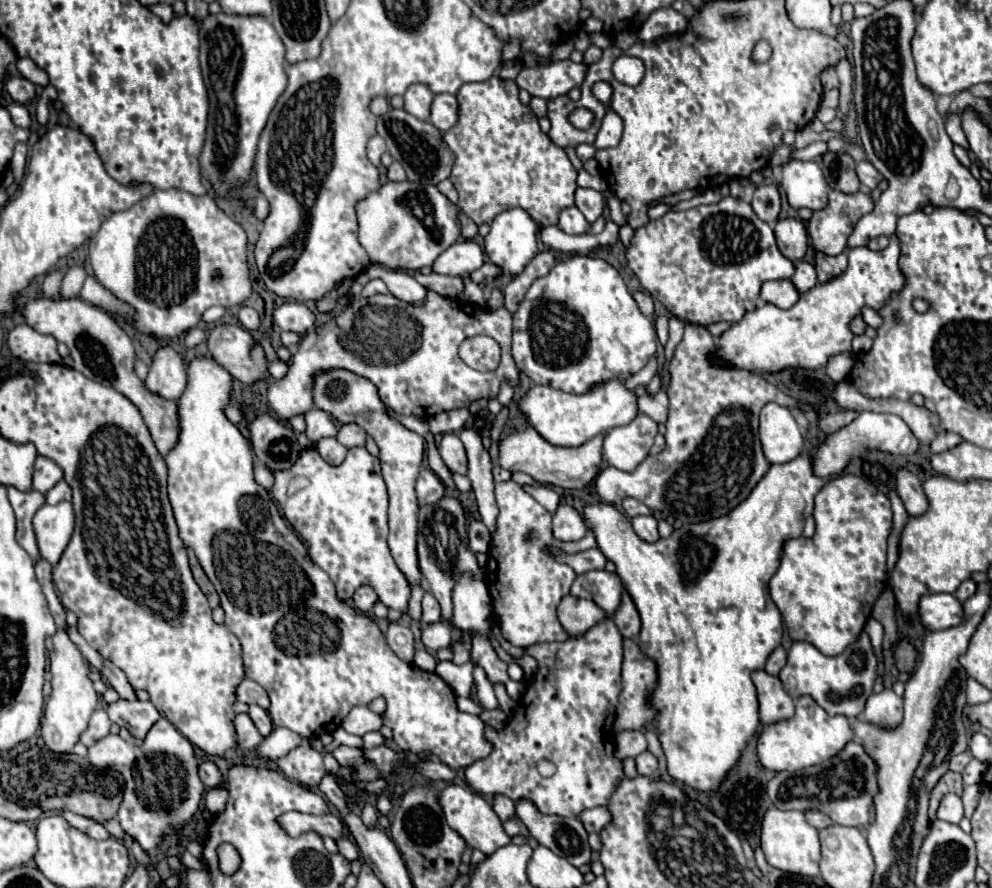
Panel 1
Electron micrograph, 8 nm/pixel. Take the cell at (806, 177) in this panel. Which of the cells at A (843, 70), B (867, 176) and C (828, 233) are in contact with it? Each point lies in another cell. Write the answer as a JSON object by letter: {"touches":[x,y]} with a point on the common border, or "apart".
{"A":"apart","B":"apart","C":{"touches":[827,202]}}

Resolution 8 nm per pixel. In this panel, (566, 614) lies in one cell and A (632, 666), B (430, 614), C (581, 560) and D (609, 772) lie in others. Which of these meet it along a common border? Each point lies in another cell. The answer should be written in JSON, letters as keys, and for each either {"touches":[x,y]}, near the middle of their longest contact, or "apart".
{"A":"apart","B":"apart","C":"apart","D":{"touches":[589,628]}}

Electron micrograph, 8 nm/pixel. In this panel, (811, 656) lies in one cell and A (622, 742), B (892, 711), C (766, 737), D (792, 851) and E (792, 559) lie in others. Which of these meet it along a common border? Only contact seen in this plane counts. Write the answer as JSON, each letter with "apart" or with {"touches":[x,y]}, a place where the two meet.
{"A":"apart","B":{"touches":[865,704]},"C":{"touches":[823,708]},"D":"apart","E":{"touches":[824,653]}}

